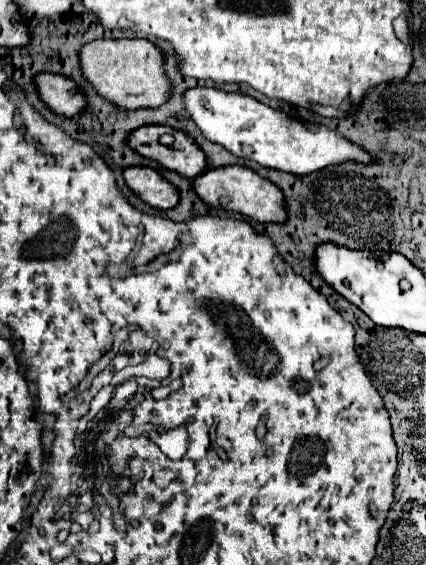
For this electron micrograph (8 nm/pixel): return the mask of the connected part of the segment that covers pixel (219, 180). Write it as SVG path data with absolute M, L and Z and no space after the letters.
M245 166L207 168L197 178L193 178L193 192L211 208L239 212L255 222L285 222L285 202L281 190Z

